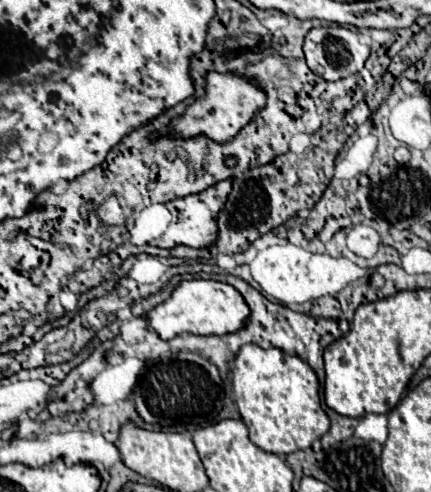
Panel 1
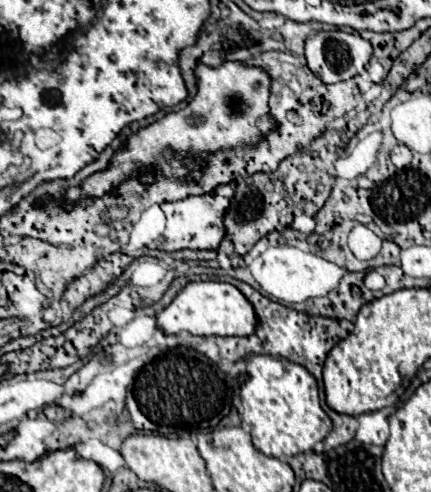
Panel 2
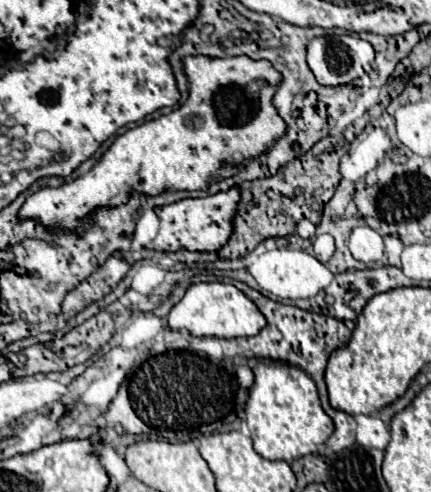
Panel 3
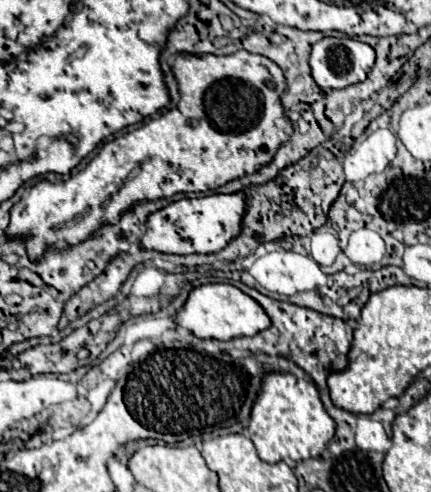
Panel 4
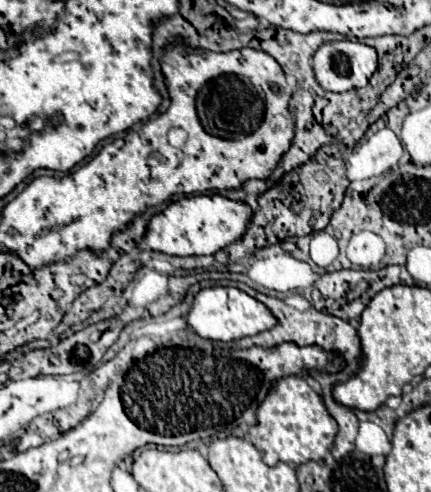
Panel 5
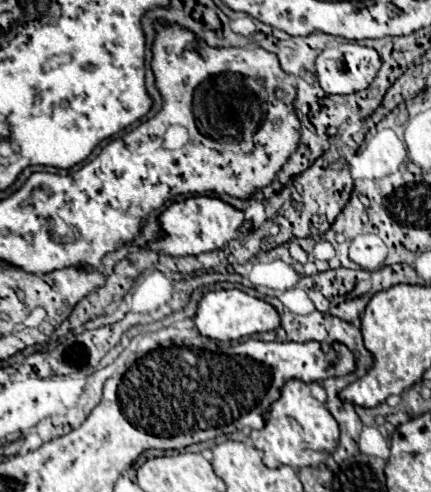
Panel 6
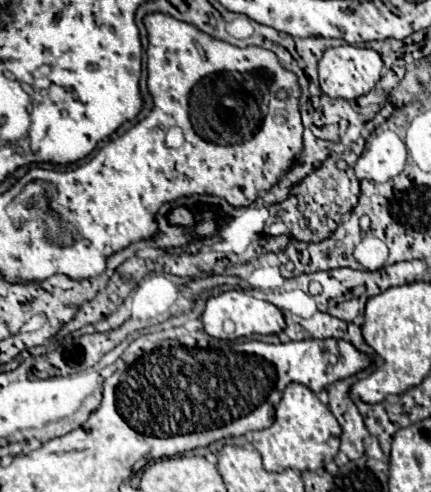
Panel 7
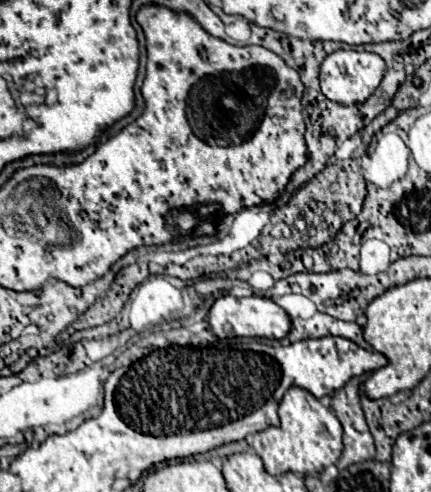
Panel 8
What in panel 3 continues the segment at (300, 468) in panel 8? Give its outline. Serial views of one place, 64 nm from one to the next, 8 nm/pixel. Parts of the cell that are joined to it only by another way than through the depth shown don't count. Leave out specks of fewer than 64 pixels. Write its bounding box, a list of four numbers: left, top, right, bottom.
[246,362,334,462]

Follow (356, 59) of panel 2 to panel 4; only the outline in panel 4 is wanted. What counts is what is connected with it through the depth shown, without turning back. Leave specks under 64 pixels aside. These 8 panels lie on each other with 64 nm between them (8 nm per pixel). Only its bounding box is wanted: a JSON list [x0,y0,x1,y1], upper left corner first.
[310,38,374,88]

